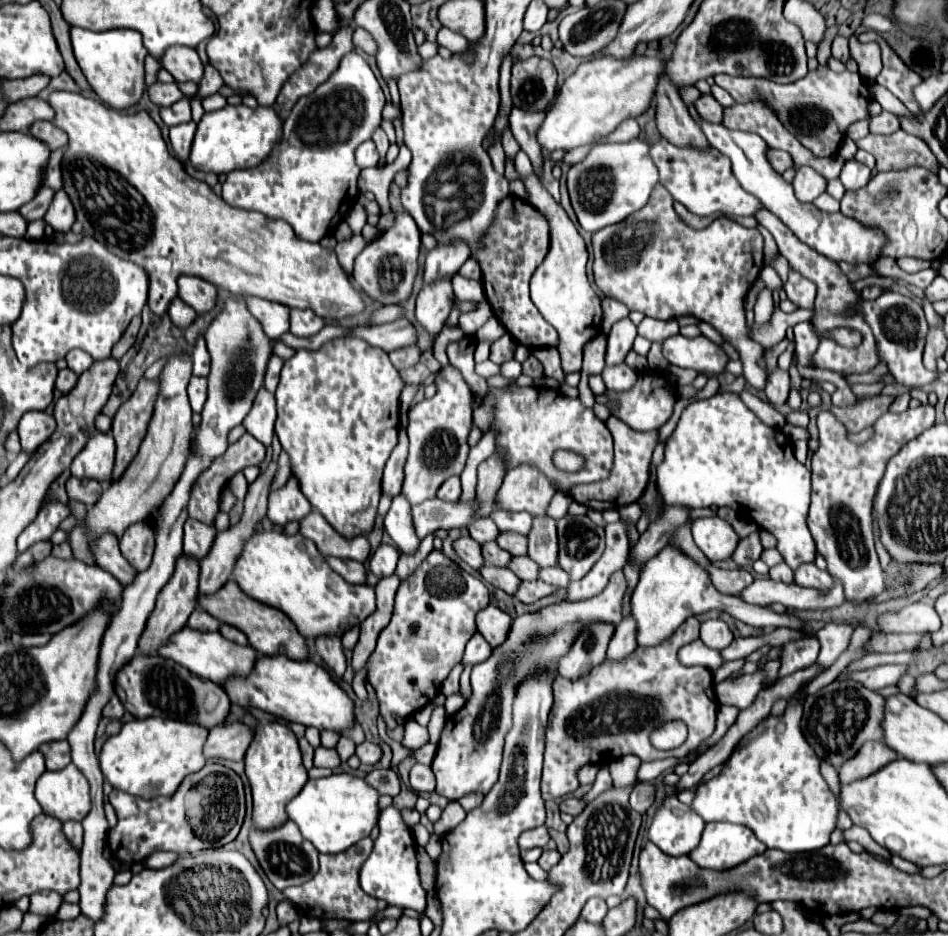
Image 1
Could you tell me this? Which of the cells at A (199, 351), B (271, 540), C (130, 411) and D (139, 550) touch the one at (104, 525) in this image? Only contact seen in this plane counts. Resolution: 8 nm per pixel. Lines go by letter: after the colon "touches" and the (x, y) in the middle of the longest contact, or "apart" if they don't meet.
A: touches (191, 363)
B: apart
C: touches (145, 433)
D: touches (130, 525)

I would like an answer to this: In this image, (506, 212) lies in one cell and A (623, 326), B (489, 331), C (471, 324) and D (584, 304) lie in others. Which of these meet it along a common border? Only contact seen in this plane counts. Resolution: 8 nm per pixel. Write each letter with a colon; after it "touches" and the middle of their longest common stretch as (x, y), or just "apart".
A: apart
B: touches (499, 322)
C: touches (490, 306)
D: touches (536, 269)

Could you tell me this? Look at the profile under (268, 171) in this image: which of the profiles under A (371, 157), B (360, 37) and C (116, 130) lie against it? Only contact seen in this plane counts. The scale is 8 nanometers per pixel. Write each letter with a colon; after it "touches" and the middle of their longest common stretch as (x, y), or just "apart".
A: touches (356, 150)
B: touches (359, 51)
C: touches (269, 219)

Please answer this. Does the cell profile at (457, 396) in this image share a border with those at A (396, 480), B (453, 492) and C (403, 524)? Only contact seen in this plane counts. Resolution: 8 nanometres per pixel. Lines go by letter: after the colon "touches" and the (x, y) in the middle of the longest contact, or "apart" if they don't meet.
A: touches (405, 461)
B: touches (444, 481)
C: touches (406, 499)

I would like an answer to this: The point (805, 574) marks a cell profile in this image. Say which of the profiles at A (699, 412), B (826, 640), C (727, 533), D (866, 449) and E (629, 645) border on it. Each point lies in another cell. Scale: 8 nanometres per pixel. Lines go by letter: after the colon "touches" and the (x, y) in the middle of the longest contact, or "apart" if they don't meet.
A: touches (803, 563)
B: apart
C: apart
D: touches (830, 573)
E: apart

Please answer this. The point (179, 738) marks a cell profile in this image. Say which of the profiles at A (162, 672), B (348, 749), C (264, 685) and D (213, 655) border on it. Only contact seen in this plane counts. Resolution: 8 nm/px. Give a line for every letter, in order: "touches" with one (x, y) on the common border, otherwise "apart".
A: touches (174, 719)
B: apart
C: apart
D: apart

